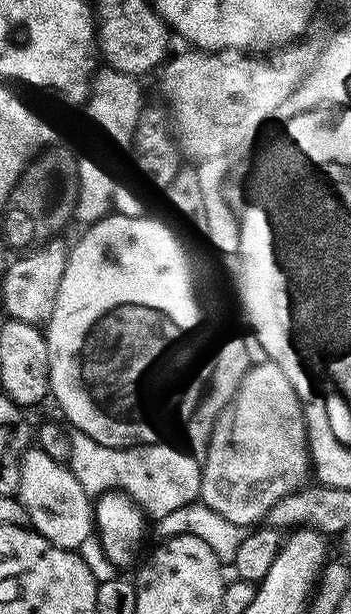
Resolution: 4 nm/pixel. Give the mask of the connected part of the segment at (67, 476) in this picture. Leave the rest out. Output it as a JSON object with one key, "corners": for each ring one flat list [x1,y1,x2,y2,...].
{"corners":[[30,447,23,455,17,493,29,516,29,525,55,547,77,551,88,537,94,536,94,502,79,487,79,479,75,479,68,464,51,459,47,451]]}

